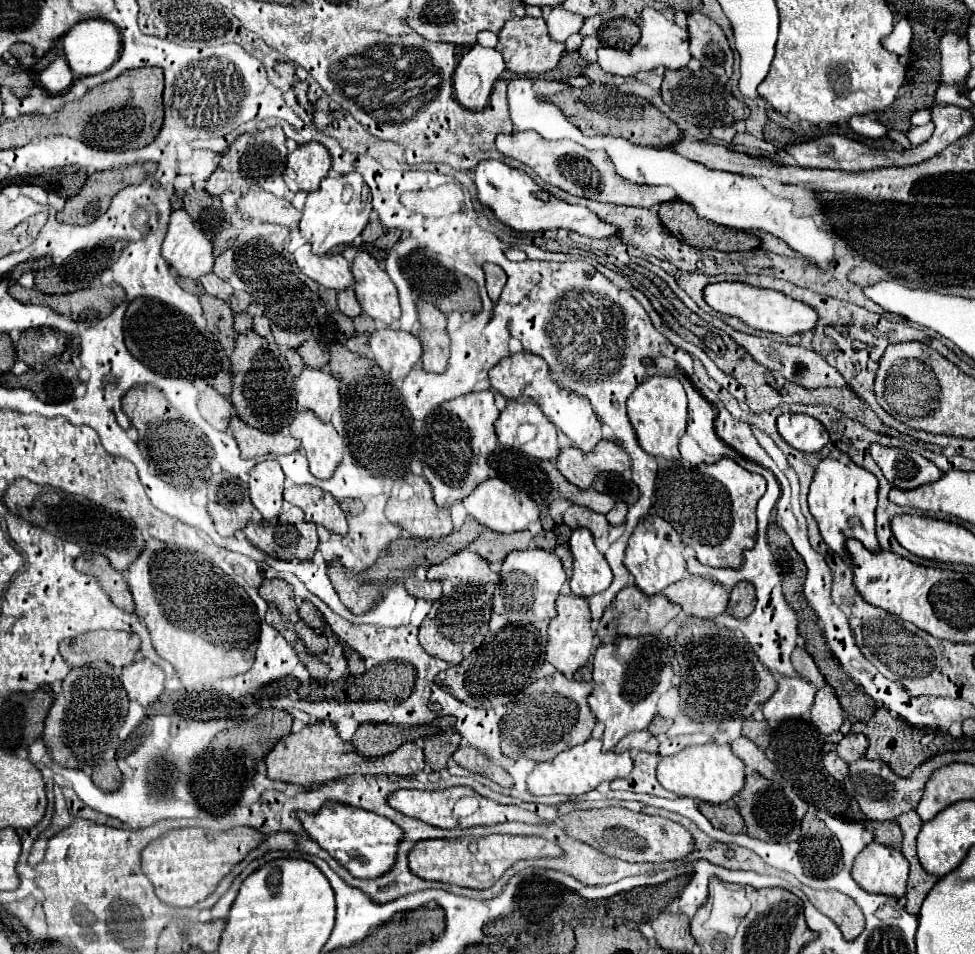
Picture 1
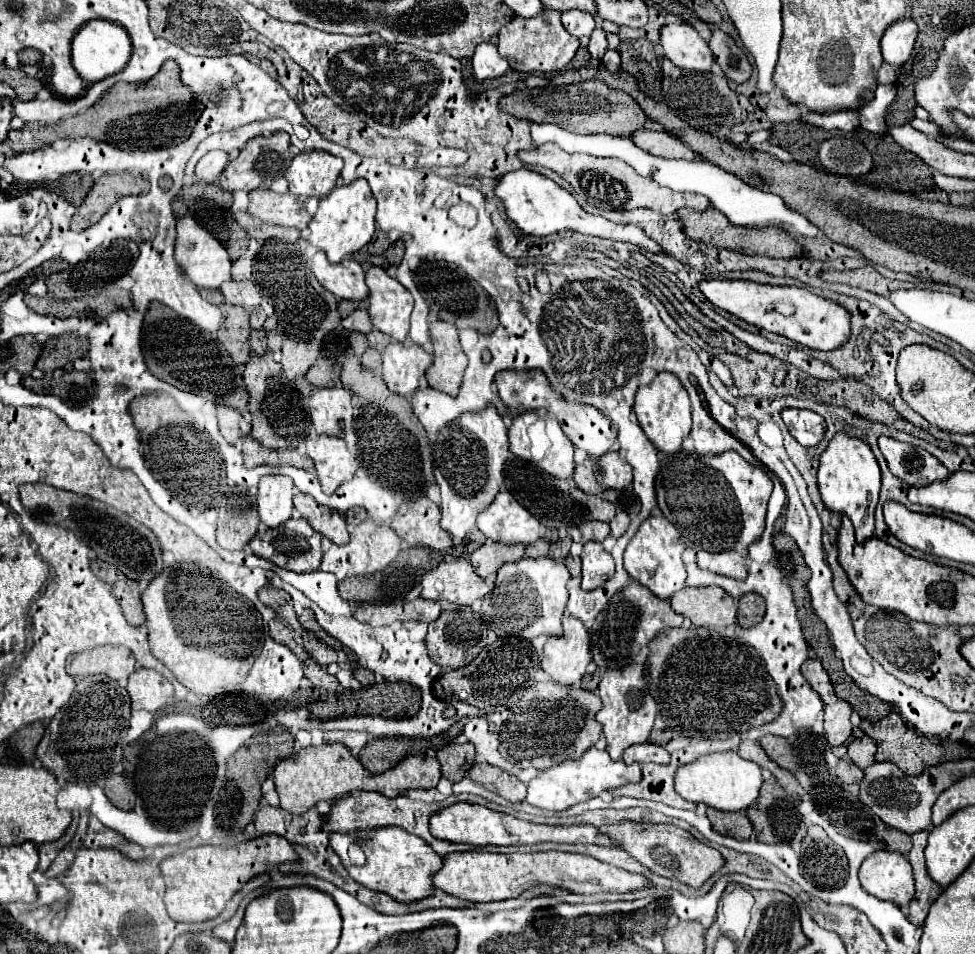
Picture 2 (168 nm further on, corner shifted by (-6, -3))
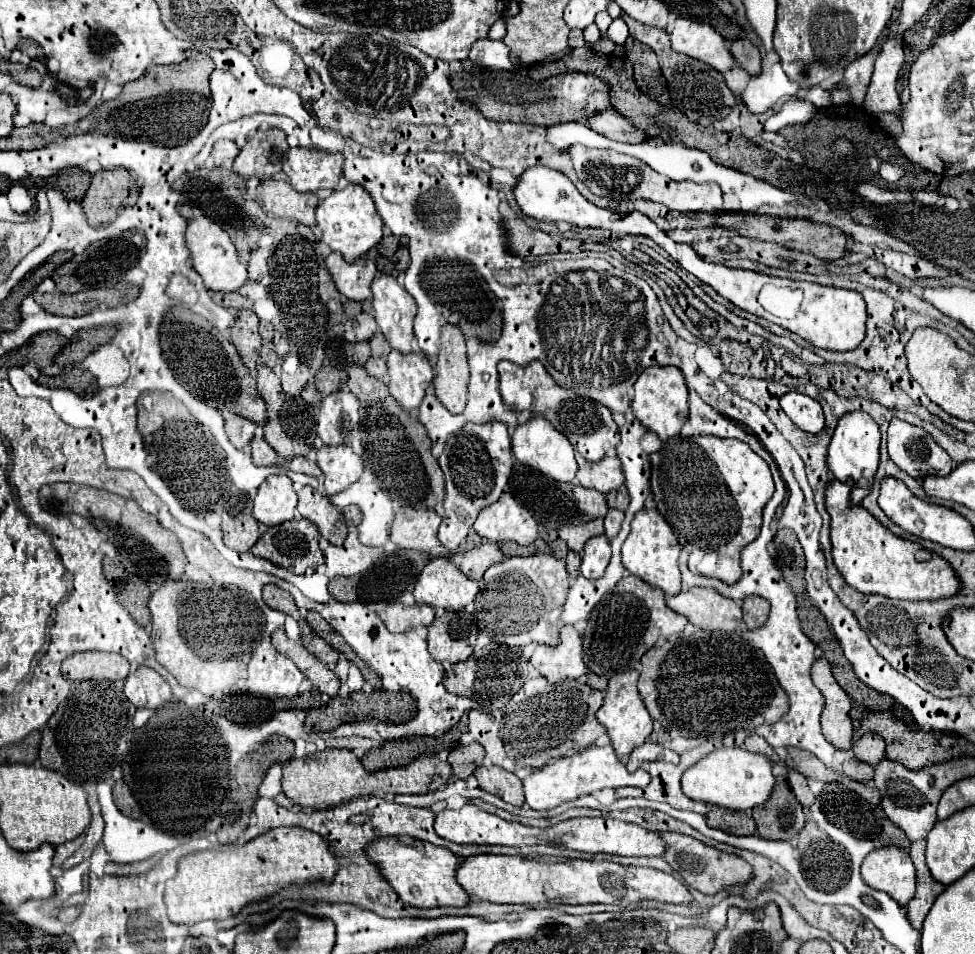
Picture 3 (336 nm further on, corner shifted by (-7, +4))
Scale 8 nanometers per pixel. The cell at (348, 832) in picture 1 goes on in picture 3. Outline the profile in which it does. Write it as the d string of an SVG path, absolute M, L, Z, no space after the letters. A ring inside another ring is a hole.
M383 836L371 840L365 846L365 854L377 866L385 882L409 906L417 908L465 906L469 900L469 896L455 882L455 868L459 864L459 858L443 846L433 846L413 836Z

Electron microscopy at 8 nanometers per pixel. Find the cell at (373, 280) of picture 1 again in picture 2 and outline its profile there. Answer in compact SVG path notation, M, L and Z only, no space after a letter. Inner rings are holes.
M370 267L366 273L366 285L370 289L370 319L374 329L390 335L398 343L408 337L408 321L414 307L410 291L380 267Z

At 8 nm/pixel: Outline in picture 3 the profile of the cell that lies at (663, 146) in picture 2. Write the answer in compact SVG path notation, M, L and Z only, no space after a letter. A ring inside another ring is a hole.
M599 112L595 114L595 118L589 118L589 124L593 130L597 130L599 134L619 140L619 142L627 142L627 144L639 144L639 142L647 142L649 136L645 130L635 128L635 124L625 118L619 112Z

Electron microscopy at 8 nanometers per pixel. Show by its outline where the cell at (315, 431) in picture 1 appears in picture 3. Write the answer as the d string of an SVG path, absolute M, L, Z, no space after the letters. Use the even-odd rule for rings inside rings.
M319 446L317 448L317 464L325 474L325 490L327 494L337 494L359 480L363 472L361 458L351 450L351 446Z

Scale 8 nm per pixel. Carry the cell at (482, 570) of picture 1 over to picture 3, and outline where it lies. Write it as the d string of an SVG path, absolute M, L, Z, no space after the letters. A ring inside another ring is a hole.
M433 558L417 578L415 600L447 610L463 610L479 590L479 582L469 580L449 558Z

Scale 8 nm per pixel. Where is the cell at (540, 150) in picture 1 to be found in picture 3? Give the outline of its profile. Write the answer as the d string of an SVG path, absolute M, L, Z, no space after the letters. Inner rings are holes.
M569 146L567 154L573 160L575 172L579 180L597 196L611 198L611 200L653 200L659 204L665 204L671 210L679 212L717 212L723 210L721 190L715 184L695 184L695 182L671 182L669 178L663 178L661 174L655 174L645 162L625 156L613 150L593 150L585 146Z

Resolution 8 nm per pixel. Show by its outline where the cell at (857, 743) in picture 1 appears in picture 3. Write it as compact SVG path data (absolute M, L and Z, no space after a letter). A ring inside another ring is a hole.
M867 732L853 744L853 752L861 762L867 762L869 766L877 766L879 760L885 758L885 742L879 734Z

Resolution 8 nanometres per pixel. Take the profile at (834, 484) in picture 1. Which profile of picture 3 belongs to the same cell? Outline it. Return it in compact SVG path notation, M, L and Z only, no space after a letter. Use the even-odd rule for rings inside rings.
M849 412L839 418L839 424L833 432L829 450L827 450L827 468L835 476L835 480L847 482L851 480L851 506L859 506L863 498L869 494L869 488L873 486L873 478L879 466L879 442L881 432L879 426L871 420L871 416L863 412Z

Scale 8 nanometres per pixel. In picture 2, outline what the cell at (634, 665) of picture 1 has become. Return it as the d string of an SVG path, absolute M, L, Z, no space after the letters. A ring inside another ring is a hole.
M630 663L628 667L620 669L620 671L610 669L602 675L598 693L602 697L604 707L598 711L596 721L602 725L602 733L608 743L606 751L610 753L610 757L614 761L620 761L624 749L628 749L630 745L648 741L658 707L656 707L656 701L650 697L646 685L648 683L644 677L644 665L640 665L640 663Z

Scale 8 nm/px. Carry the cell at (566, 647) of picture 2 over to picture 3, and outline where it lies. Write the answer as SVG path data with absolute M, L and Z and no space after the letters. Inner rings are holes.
M573 626L561 628L561 642L557 646L537 646L531 664L549 680L573 680L585 674L583 636Z

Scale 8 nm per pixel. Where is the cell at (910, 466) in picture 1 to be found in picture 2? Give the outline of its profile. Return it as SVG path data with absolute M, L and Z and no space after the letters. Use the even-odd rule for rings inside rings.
M886 435L878 439L878 445L890 471L910 487L926 487L934 481L944 481L950 475L950 471L922 447Z

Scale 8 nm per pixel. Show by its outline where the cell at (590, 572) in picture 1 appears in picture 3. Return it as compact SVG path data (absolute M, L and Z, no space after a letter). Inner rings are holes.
M595 536L591 540L587 540L587 546L583 550L583 562L581 562L581 574L589 580L601 578L607 564L611 560L611 544L609 538Z

